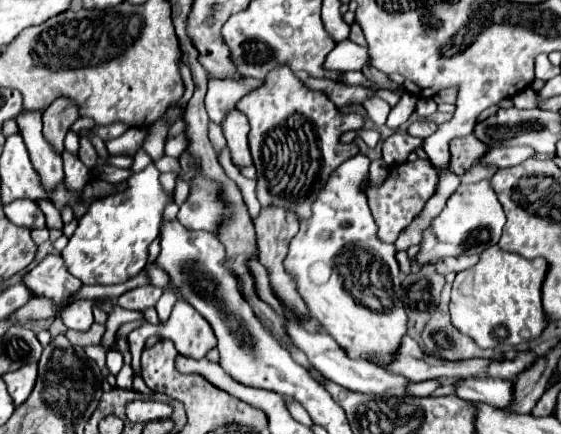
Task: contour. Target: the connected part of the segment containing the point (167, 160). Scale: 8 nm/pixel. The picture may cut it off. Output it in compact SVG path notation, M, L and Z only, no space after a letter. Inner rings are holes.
M161 157L161 159L153 161L153 165L155 165L155 169L157 169L159 173L169 171L169 169L177 169L177 171L179 171L179 161L173 159L173 157Z

